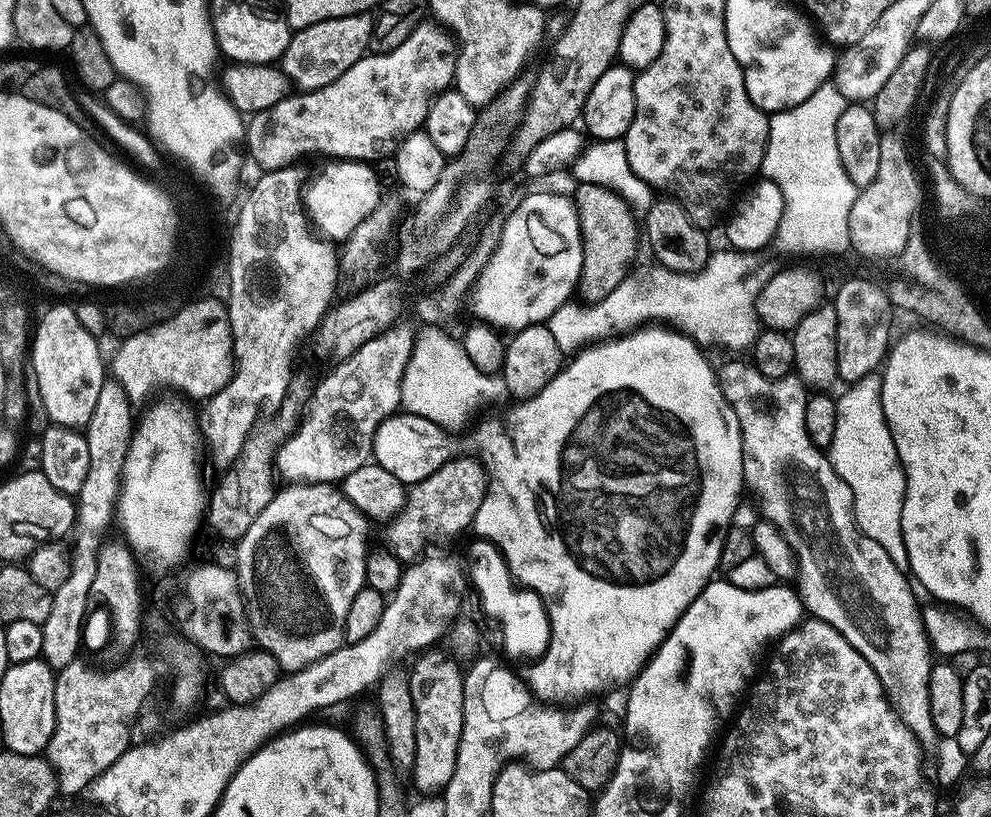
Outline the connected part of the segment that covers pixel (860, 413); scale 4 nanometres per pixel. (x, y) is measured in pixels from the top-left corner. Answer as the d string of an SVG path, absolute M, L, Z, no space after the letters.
M879 375L862 378L857 384L845 387L844 397L836 400L838 427L834 430L834 442L830 449L830 459L838 478L850 486L854 498L856 525L898 566L898 570L909 571L906 542L902 538L902 506L906 478L900 464L894 438L882 410Z

